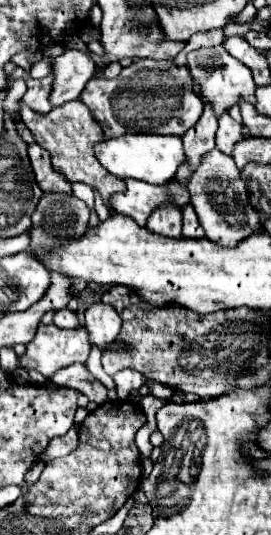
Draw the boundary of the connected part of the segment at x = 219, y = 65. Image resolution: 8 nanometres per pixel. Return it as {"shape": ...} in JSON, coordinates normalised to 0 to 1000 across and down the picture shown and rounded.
{"shape":[[[823,86],[793,90],[734,90],[690,101],[690,123],[705,131],[712,150],[734,157],[734,176],[779,194],[793,217],[815,217],[845,209],[860,198],[875,198],[889,187],[934,191],[941,176],[941,153],[919,138],[919,127],[897,116],[875,116]]]}

